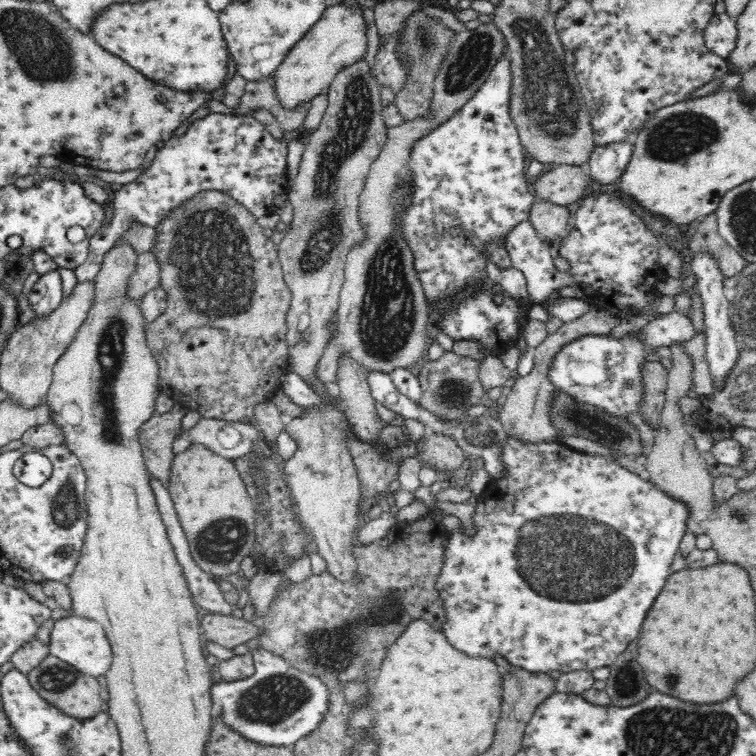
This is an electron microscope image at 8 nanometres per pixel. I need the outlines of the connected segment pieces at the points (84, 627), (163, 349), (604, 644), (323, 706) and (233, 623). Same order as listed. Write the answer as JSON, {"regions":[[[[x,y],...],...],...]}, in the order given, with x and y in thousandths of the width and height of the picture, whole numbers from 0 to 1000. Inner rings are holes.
{"regions":[[[[103,813],[87,815],[74,823],[66,841],[65,862],[124,897],[140,894],[149,874],[148,853],[135,824]]],[[[283,250],[283,251],[266,251],[262,253],[258,258],[254,258],[251,262],[237,267],[233,274],[230,274],[218,287],[214,287],[210,291],[210,295],[206,296],[204,300],[204,307],[206,307],[206,312],[204,312],[204,325],[200,328],[200,336],[202,341],[206,343],[206,348],[209,348],[210,353],[210,380],[218,386],[218,398],[221,402],[220,410],[200,426],[192,434],[192,451],[194,459],[197,460],[200,472],[204,475],[204,479],[208,481],[208,505],[210,517],[216,519],[217,521],[222,522],[226,528],[229,528],[233,533],[241,534],[243,538],[247,538],[249,542],[257,544],[263,548],[266,552],[272,553],[287,553],[287,554],[299,554],[299,556],[311,556],[311,557],[320,557],[320,558],[331,558],[337,553],[337,537],[349,532],[352,529],[357,529],[361,521],[369,515],[370,504],[369,497],[381,491],[381,467],[380,467],[380,455],[378,455],[378,419],[377,415],[382,410],[382,399],[386,394],[385,388],[382,386],[382,381],[377,374],[374,364],[370,361],[369,345],[368,345],[368,336],[366,336],[366,324],[360,320],[357,313],[349,310],[348,302],[341,294],[339,294],[339,287],[333,283],[331,276],[323,274],[320,269],[315,267],[302,253],[294,250]],[[257,413],[270,413],[270,415],[275,415],[278,421],[284,421],[283,423],[278,423],[278,426],[272,426],[272,421],[270,418],[262,418],[262,415],[257,415]]],[[[669,579],[664,603],[673,627],[669,634],[651,635],[647,646],[632,657],[632,668],[624,681],[628,706],[616,709],[608,697],[606,701],[598,701],[591,718],[591,733],[577,770],[577,778],[586,790],[593,808],[593,820],[583,829],[585,833],[598,853],[619,866],[635,869],[660,866],[677,880],[701,888],[725,890],[737,886],[747,890],[810,881],[831,852],[845,840],[857,804],[862,802],[868,786],[873,783],[881,763],[888,758],[886,747],[897,730],[903,709],[909,705],[906,688],[909,672],[884,655],[873,652],[873,648],[852,636],[848,630],[832,624],[819,612],[802,604],[762,597],[743,585],[690,587],[681,579]]],[[[344,856],[332,861],[337,886],[325,897],[303,901],[286,897],[279,910],[283,938],[302,959],[344,984],[388,987],[415,968],[433,948],[438,913],[423,896],[397,886],[374,866]]],[[[307,811],[272,812],[265,821],[265,831],[275,847],[306,858],[328,847],[343,844],[345,839],[345,831],[333,820],[328,823],[325,817],[315,817]]]]}

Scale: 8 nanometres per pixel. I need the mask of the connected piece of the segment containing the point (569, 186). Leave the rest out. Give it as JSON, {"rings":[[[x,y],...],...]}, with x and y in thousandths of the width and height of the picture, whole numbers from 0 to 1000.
{"rings":[[[742,217],[706,237],[705,251],[713,265],[758,274],[778,246],[775,221]]]}

